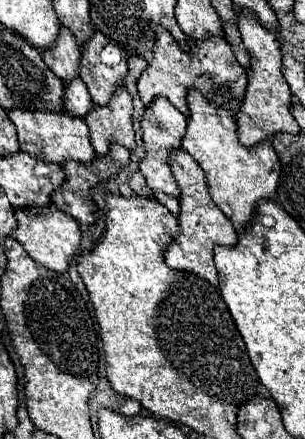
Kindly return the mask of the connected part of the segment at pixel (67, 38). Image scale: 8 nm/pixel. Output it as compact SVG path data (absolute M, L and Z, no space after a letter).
M62 26L58 40L54 42L54 46L50 50L42 52L42 58L44 58L46 66L52 72L56 72L56 76L60 76L64 82L70 82L72 78L78 76L80 44L78 44L76 36L72 36L72 32Z

